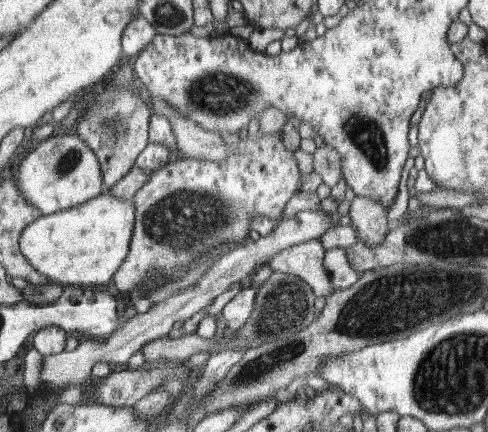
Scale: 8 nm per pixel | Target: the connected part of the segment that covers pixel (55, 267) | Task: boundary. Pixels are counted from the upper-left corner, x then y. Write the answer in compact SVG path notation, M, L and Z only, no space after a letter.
M109 189L98 197L86 201L82 205L58 213L43 215L38 221L32 222L20 234L19 247L31 266L51 279L51 284L78 285L92 287L108 285L113 280L119 267L127 259L131 249L131 238L135 230L135 206L129 199L114 197Z

